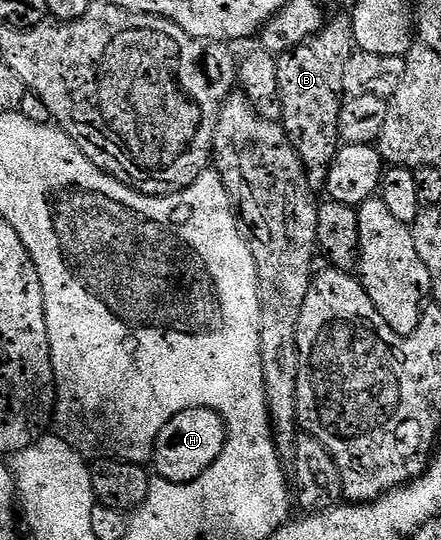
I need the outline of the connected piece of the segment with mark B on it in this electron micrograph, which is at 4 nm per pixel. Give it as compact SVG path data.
M327 21L316 34L302 41L299 46L291 46L285 54L277 55L278 67L278 99L282 105L280 125L286 131L286 137L296 148L300 148L300 157L305 169L321 171L328 162L328 152L322 147L322 138L318 134L310 134L313 130L326 130L335 125L336 103L340 90L340 71L346 58L352 53L352 35L347 23Z

